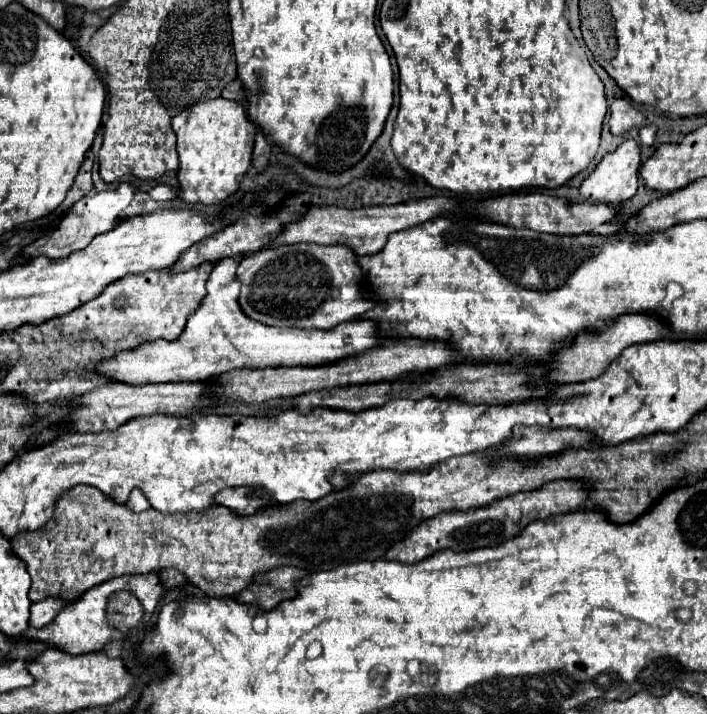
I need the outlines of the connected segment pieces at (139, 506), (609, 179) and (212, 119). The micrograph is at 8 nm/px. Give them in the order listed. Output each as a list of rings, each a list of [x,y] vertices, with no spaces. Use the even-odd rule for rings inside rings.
[[[134,489],[132,491],[132,495],[128,497],[128,509],[132,509],[132,511],[136,511],[136,513],[140,513],[140,511],[144,511],[144,509],[148,509],[150,507],[150,503],[146,501],[146,497],[144,497],[144,493],[140,493],[140,489]]]
[[[634,139],[624,141],[616,151],[606,153],[596,169],[580,185],[580,201],[618,205],[636,195],[638,189],[638,169],[640,169],[640,145]]]
[[[218,97],[196,103],[172,119],[172,129],[178,137],[178,181],[184,201],[216,205],[238,191],[242,177],[252,165],[256,135],[256,125],[238,101]]]

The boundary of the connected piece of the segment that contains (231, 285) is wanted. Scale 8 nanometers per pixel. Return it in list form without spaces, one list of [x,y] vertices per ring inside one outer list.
[[[232,257],[220,259],[208,281],[208,295],[200,307],[190,313],[184,333],[176,341],[156,339],[136,349],[122,351],[110,361],[98,365],[102,375],[124,383],[170,383],[170,381],[210,381],[234,369],[276,369],[276,367],[322,367],[334,361],[364,353],[378,347],[384,337],[372,319],[356,319],[342,323],[336,329],[280,329],[252,321],[238,303],[240,281],[236,281],[238,261]]]

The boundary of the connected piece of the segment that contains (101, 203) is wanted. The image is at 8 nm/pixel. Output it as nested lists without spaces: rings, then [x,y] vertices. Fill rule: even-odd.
[[[120,183],[118,189],[114,191],[100,191],[100,193],[90,193],[90,195],[84,195],[80,201],[76,201],[70,211],[66,213],[66,217],[60,221],[58,229],[48,235],[48,237],[42,237],[38,241],[34,241],[32,245],[24,247],[22,253],[28,257],[28,259],[34,259],[34,257],[48,257],[48,259],[64,259],[68,257],[70,253],[78,251],[78,249],[84,249],[96,235],[100,233],[106,233],[110,229],[116,227],[122,211],[134,201],[134,185],[130,183]]]

